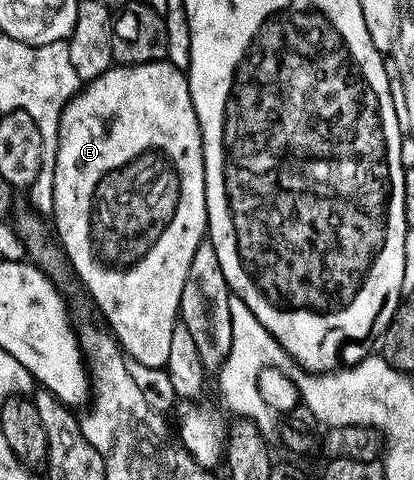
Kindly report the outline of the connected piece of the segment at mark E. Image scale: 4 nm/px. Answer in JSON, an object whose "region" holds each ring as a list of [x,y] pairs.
{"region":[[[143,63],[133,67],[113,65],[102,72],[97,79],[85,82],[74,98],[64,106],[60,118],[60,136],[56,164],[54,165],[53,207],[50,219],[56,222],[56,235],[60,238],[59,250],[68,258],[74,274],[80,278],[82,286],[88,290],[91,302],[104,317],[105,323],[116,337],[127,358],[140,361],[142,365],[167,368],[170,357],[170,336],[178,325],[182,285],[186,285],[186,273],[190,273],[190,261],[194,249],[205,242],[208,230],[208,210],[206,209],[206,181],[204,180],[204,150],[198,117],[194,113],[194,101],[190,97],[188,77],[173,63]]]}

